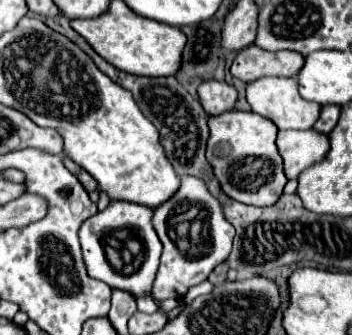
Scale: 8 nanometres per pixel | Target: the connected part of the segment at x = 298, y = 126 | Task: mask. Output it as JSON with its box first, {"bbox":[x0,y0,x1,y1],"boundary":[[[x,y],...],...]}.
{"bbox":[246,76,320,130],"boundary":[[[266,76],[266,78],[254,80],[246,86],[246,100],[252,106],[252,112],[262,114],[264,118],[272,120],[278,126],[278,130],[308,130],[314,126],[314,122],[320,116],[320,106],[300,98],[296,78],[270,78],[270,76]]]}

